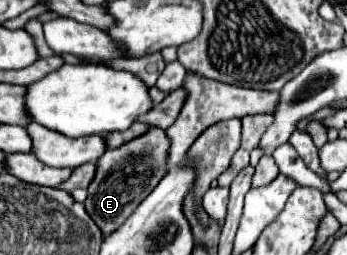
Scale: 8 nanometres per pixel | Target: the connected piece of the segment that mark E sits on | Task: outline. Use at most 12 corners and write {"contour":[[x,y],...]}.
{"contour":[[151,127],[97,159],[85,211],[109,235],[169,169]]}

